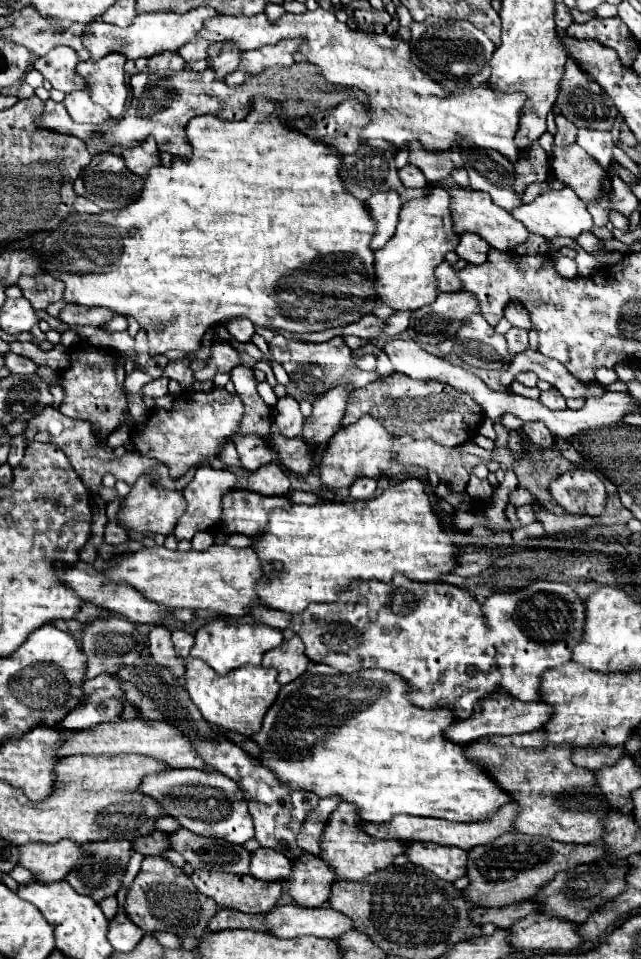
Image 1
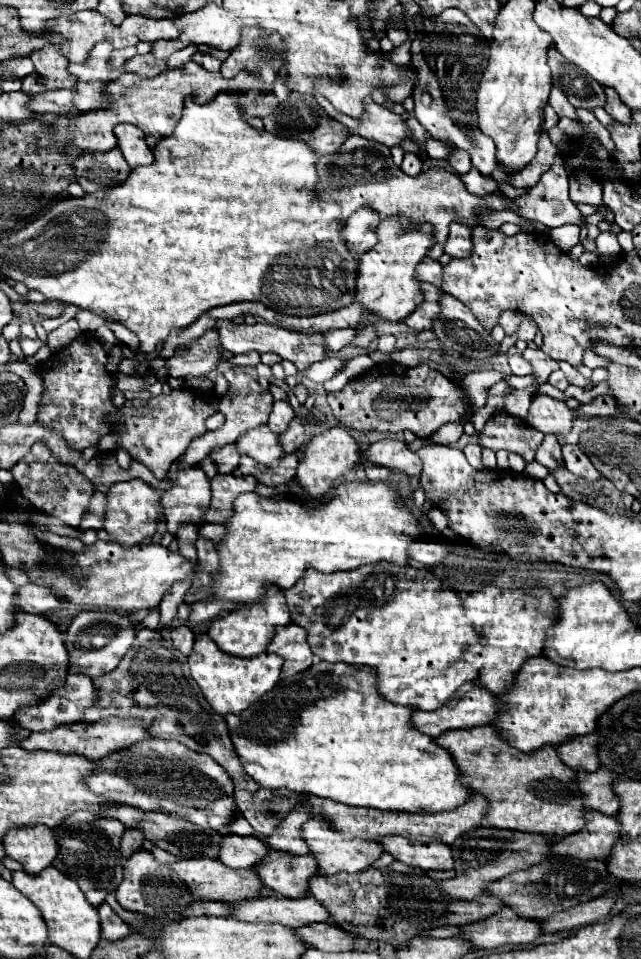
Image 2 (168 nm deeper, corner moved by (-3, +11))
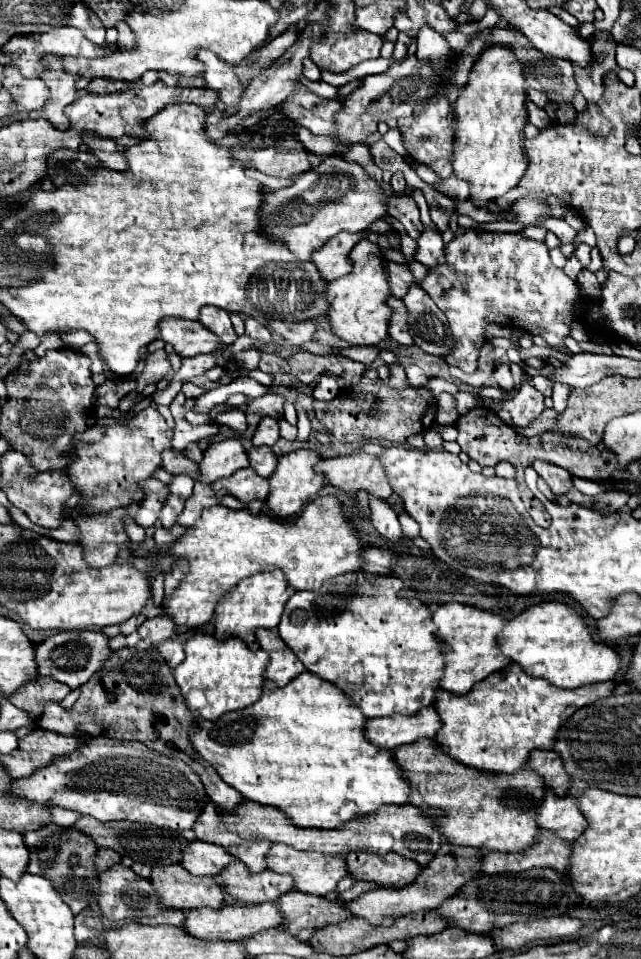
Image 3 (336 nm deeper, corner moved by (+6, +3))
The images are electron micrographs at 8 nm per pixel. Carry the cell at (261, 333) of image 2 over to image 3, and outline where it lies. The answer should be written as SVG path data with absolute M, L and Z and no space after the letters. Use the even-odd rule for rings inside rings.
M163 319L159 339L171 343L181 357L213 353L221 347L219 337L213 331L191 319Z

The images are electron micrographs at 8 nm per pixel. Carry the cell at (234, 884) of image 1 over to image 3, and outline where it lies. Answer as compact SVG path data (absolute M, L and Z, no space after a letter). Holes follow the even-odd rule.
M181 865L153 867L151 883L161 895L161 903L173 909L219 909L225 905L225 887L217 885L213 877L195 877Z

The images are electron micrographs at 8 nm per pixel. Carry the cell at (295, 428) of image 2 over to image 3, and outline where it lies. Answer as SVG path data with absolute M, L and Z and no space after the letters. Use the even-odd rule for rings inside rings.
M249 447L247 453L251 459L251 467L265 477L269 477L277 467L277 455L271 447Z

